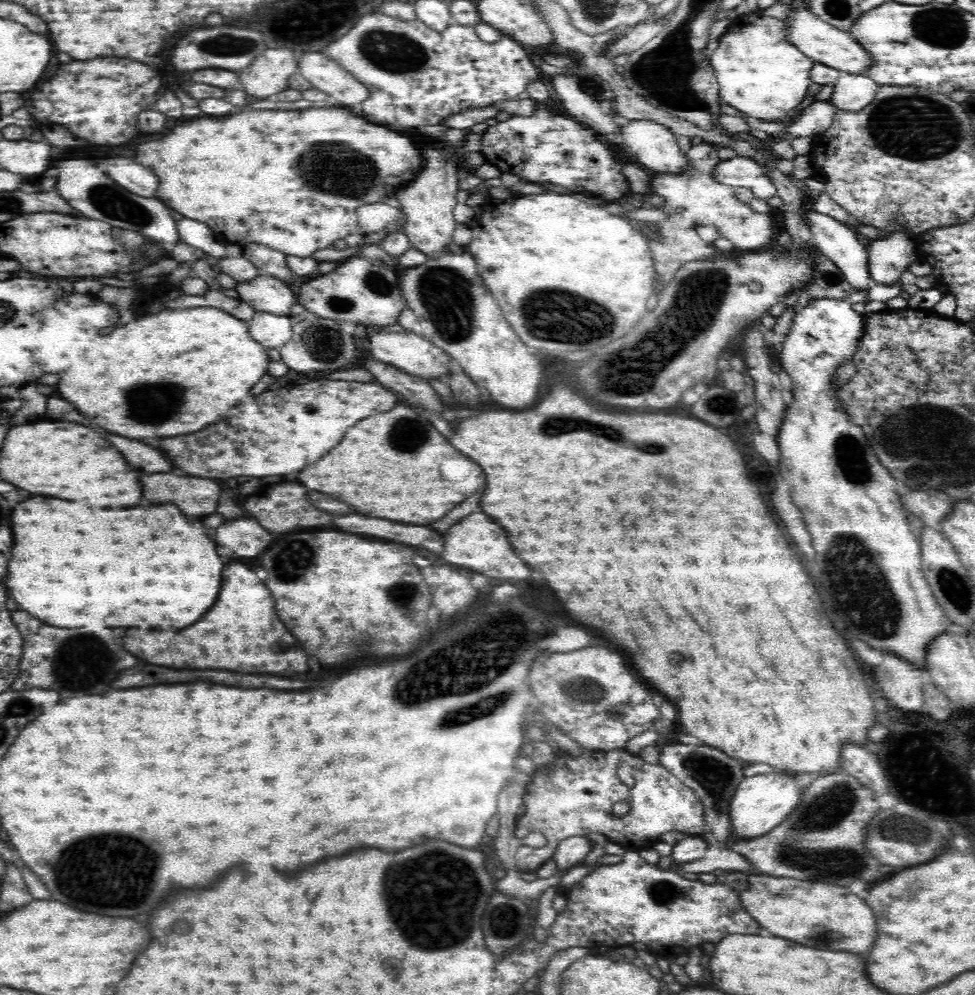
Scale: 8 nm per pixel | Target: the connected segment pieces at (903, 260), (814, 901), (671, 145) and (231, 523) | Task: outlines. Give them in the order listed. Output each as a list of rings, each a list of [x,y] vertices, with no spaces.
[[[899,227],[884,228],[881,232],[883,235],[879,239],[867,240],[868,244],[864,244],[864,248],[868,251],[868,270],[870,276],[878,284],[896,284],[902,278],[904,271],[908,270],[910,264],[917,261],[915,244],[913,243],[916,236]]]
[[[765,874],[748,876],[748,888],[740,892],[740,902],[748,910],[748,914],[770,934],[796,940],[798,944],[808,944],[812,948],[832,948],[832,950],[846,950],[856,952],[858,956],[868,958],[868,950],[876,940],[876,920],[872,909],[866,906],[864,900],[858,898],[858,892],[850,892],[835,884],[816,884],[816,882],[802,882],[792,878],[776,878]]]
[[[630,120],[620,128],[623,145],[634,158],[655,173],[682,174],[688,157],[681,153],[676,135],[652,120]]]
[[[252,518],[228,520],[214,532],[214,542],[230,548],[238,558],[256,558],[274,542],[274,536]]]

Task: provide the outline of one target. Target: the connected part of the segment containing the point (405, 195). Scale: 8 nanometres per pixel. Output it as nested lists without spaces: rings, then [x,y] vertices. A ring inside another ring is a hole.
[[[433,147],[426,148],[422,152],[424,162],[414,179],[408,178],[395,191],[395,197],[401,205],[401,212],[405,214],[405,224],[402,231],[407,234],[411,246],[420,250],[428,257],[440,254],[447,244],[452,243],[452,233],[456,228],[456,219],[453,210],[457,205],[456,193],[458,192],[458,178],[456,172],[458,166],[452,161],[451,154],[447,150],[438,152]]]

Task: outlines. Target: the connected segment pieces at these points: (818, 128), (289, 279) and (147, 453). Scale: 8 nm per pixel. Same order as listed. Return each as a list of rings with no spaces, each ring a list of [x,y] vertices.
[[[830,99],[815,100],[786,124],[784,129],[787,134],[794,138],[799,136],[812,137],[830,128],[836,111],[836,105],[832,104]]]
[[[252,243],[242,248],[241,254],[246,260],[256,265],[262,276],[273,276],[288,285],[294,284],[294,282],[300,282],[300,284],[304,282],[304,280],[298,280],[292,270],[288,268],[287,254],[284,252],[263,244]]]
[[[104,432],[106,442],[110,442],[118,452],[122,452],[124,460],[128,460],[128,464],[140,472],[148,472],[148,474],[158,474],[158,472],[170,472],[172,466],[168,464],[168,458],[142,442],[134,442],[128,438],[120,438],[114,434],[106,434]]]

